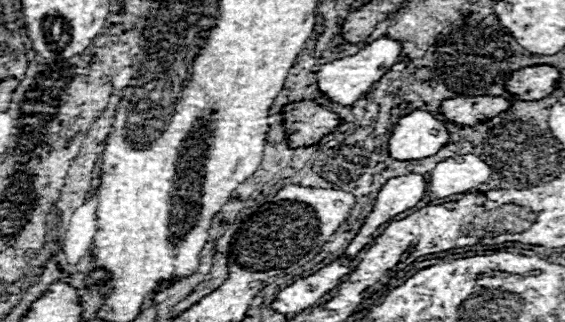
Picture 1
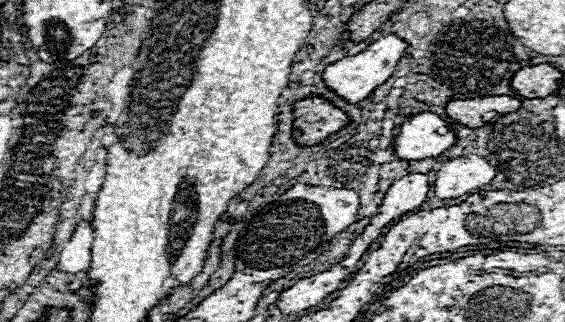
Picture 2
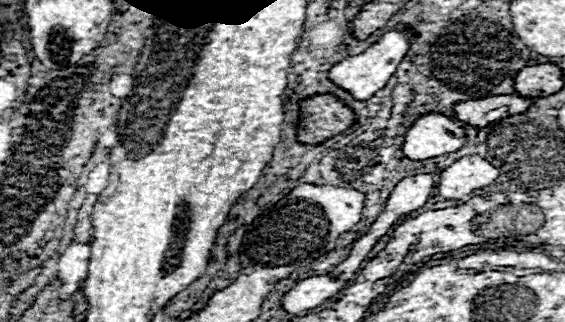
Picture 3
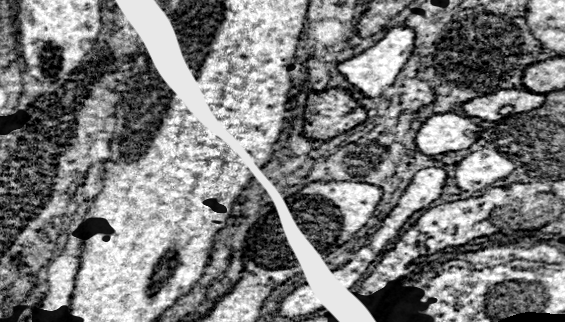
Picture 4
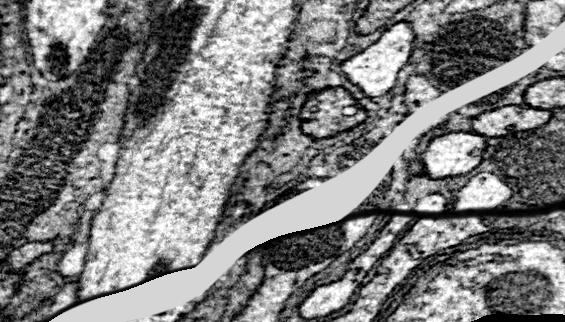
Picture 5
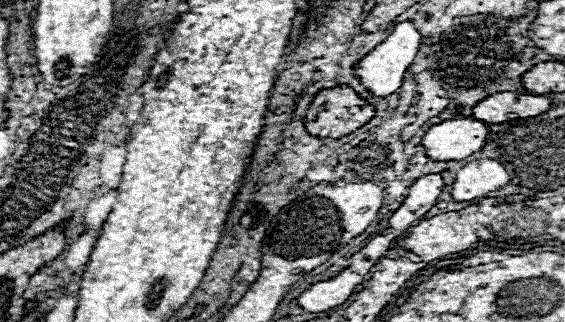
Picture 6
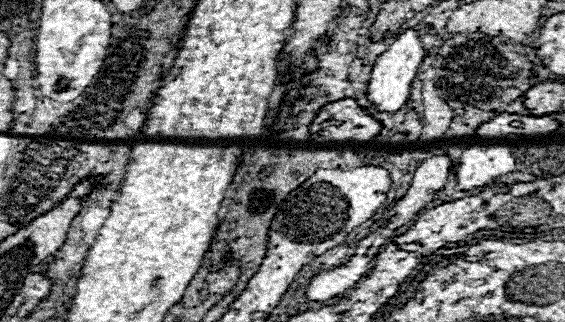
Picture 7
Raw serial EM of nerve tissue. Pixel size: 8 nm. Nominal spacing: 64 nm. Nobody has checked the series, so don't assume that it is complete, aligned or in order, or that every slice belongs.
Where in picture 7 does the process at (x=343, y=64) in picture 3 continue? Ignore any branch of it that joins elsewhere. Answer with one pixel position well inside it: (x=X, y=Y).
(x=389, y=89)

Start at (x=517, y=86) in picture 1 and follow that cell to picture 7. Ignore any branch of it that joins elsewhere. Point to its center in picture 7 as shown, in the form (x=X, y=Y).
(x=546, y=99)

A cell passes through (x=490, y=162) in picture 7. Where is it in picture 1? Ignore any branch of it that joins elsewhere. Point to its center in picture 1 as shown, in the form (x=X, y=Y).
(x=454, y=176)

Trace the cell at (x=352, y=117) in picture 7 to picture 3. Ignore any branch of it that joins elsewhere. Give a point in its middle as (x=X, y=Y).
(x=321, y=116)

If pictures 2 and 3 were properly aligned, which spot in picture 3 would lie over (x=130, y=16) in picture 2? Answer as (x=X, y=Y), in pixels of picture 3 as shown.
(x=130, y=16)

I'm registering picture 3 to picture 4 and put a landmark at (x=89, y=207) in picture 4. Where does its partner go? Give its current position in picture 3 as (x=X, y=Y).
(x=98, y=201)

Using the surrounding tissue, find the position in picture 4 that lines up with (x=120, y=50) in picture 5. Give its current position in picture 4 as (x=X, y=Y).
(x=114, y=62)

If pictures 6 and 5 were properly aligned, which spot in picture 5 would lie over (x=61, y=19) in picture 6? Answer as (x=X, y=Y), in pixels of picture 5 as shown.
(x=55, y=11)

